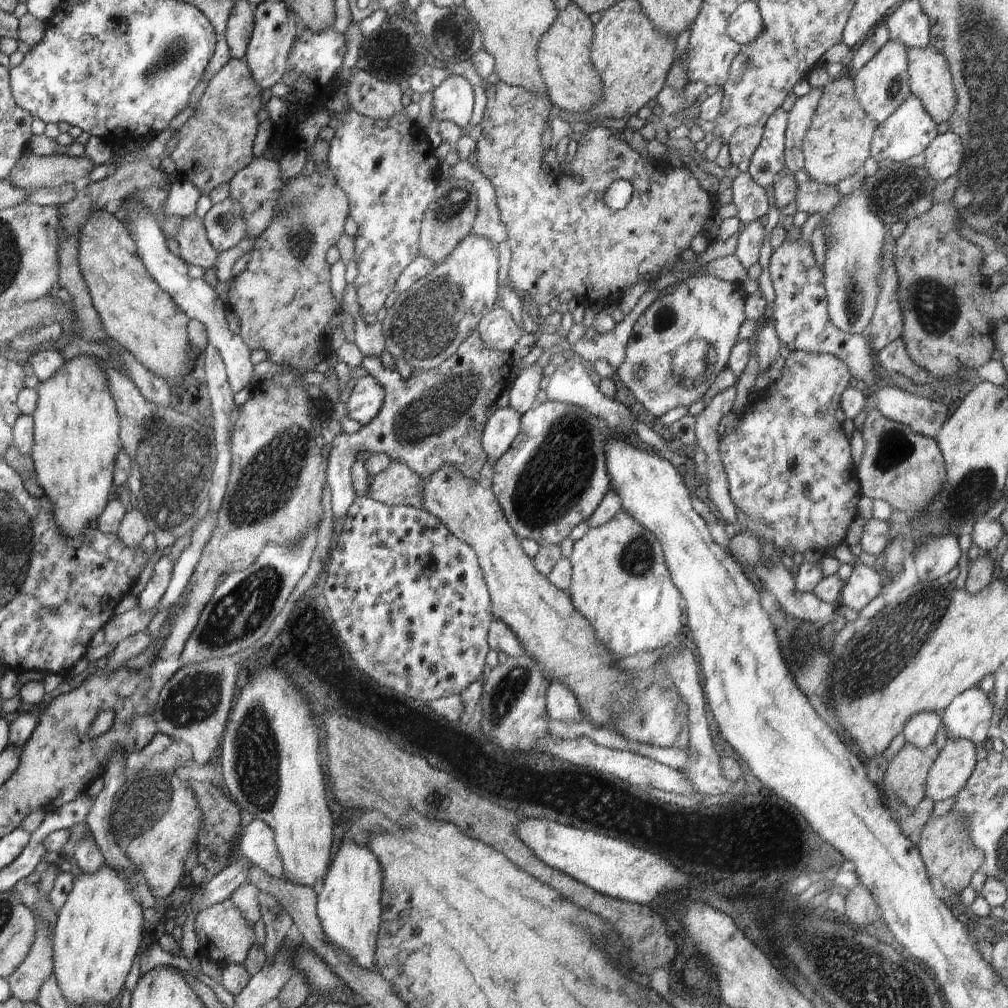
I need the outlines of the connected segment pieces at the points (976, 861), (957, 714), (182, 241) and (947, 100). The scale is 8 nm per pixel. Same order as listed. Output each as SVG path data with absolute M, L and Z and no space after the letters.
M955 811L942 817L931 817L921 831L921 842L916 848L929 877L940 880L946 889L958 895L970 885L974 873L984 863L984 854L973 846L963 817Z
M977 686L966 690L940 714L946 738L984 743L995 734L990 725L993 707L988 695Z
M195 216L185 217L179 223L173 238L180 249L180 259L186 265L199 266L208 271L216 271L215 262L219 256L207 240L207 233L202 220Z
M929 45L925 48L908 48L907 60L911 94L922 102L924 111L934 122L939 124L950 121L952 114L954 114L954 106L956 106L956 92L954 92L954 84L952 84L952 76L950 76L946 58Z

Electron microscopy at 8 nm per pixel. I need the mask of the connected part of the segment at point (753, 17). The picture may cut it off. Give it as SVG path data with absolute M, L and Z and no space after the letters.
M756 1L744 2L729 17L727 36L737 44L751 44L763 29L763 21Z

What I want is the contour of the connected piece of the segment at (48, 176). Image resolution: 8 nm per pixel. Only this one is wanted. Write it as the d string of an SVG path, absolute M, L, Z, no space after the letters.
M67 154L23 155L16 162L6 180L10 182L11 186L29 194L31 191L45 187L58 187L67 183L73 184L79 178L88 177L92 174L94 168L96 167L92 165L92 162L86 156L73 158Z

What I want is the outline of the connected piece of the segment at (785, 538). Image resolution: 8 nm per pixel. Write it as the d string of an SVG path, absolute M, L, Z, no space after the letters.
M798 350L791 351L785 360L781 376L777 381L772 381L772 384L762 394L756 391L759 397L751 405L744 406L744 410L737 414L740 420L734 426L734 430L730 434L726 434L724 438L719 438L719 454L722 469L727 479L730 499L736 507L748 516L753 527L759 527L764 530L765 537L774 543L779 553L799 552L804 555L815 551L826 554L830 549L845 543L847 529L851 521L855 520L859 515L858 503L862 492L860 491L860 484L857 482L857 466L853 462L851 445L845 436L843 424L835 418L835 411L841 406L841 395L849 386L850 379L851 375L849 374L848 366L835 355Z

